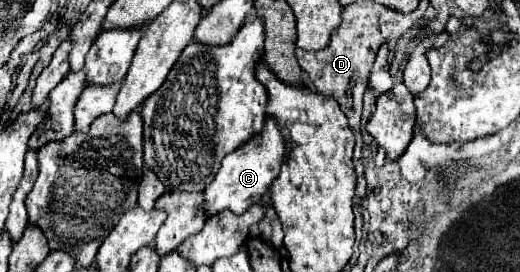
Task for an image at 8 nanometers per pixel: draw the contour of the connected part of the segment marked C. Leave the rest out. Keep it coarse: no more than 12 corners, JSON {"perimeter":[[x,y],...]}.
{"perimeter":[[276,119],[222,161],[204,211],[244,213],[286,159]]}

